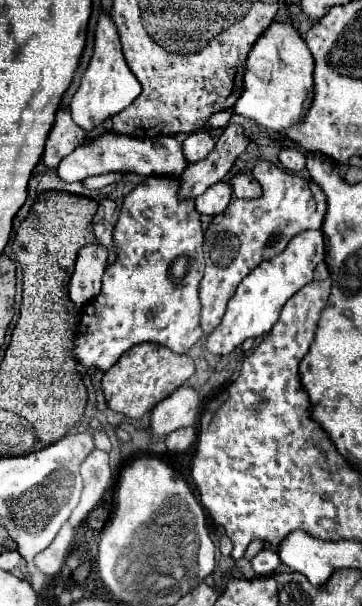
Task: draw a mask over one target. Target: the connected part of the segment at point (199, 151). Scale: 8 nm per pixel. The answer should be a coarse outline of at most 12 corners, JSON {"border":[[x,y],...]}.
{"border":[[194,132],[182,150],[188,162],[212,152],[216,140],[208,132]]}

